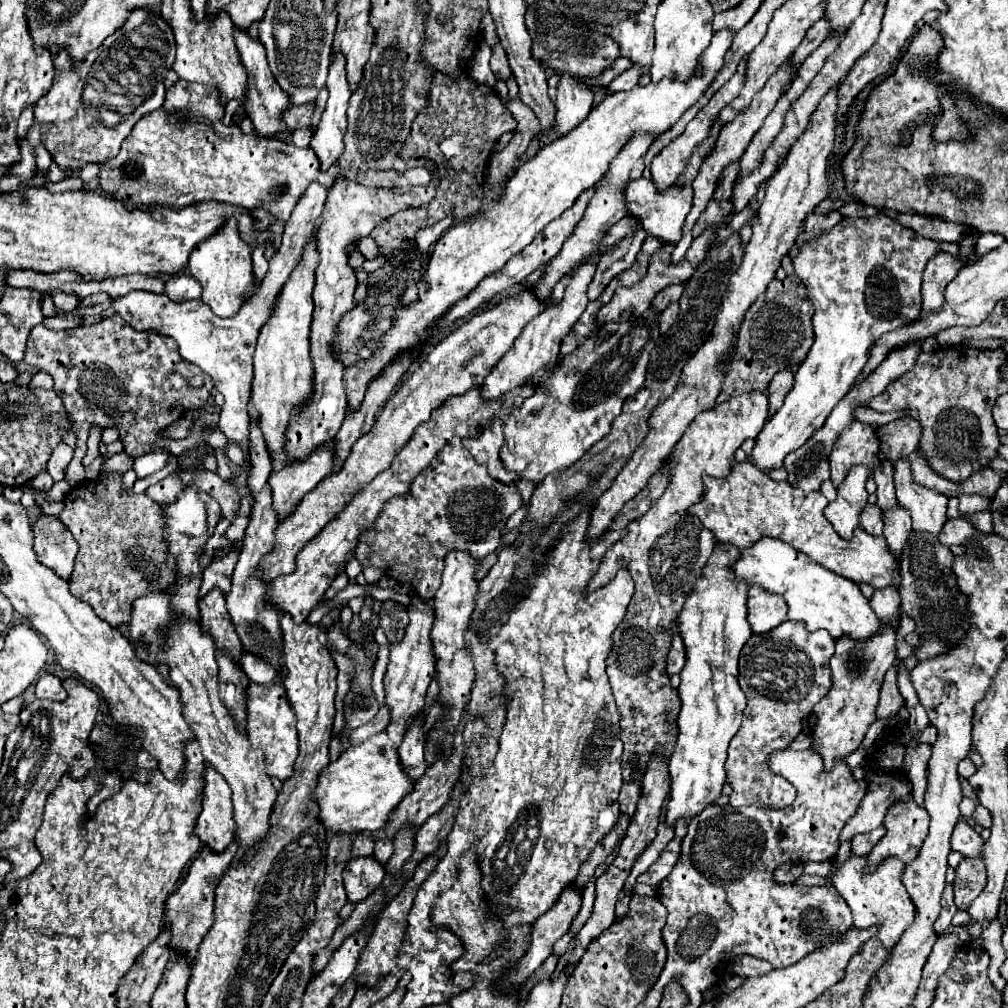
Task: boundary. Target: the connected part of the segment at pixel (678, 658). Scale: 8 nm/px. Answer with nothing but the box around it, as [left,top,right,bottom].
[666,634,686,676]

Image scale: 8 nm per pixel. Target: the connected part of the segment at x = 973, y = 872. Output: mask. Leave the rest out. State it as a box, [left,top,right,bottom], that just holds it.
[954,858,986,908]

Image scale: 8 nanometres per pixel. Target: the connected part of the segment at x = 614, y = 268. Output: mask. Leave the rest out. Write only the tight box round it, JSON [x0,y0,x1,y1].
[588,230,646,300]

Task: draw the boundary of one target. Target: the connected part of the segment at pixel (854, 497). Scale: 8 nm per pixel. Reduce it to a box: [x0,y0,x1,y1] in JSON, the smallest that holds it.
[826,466,870,540]

